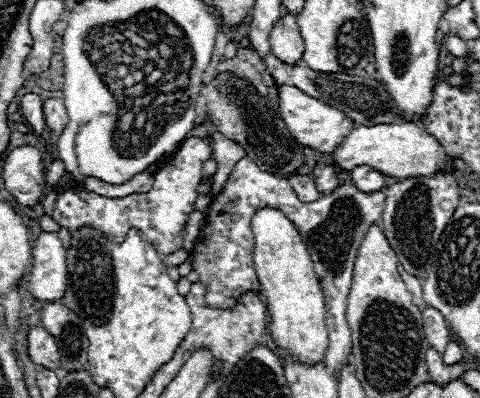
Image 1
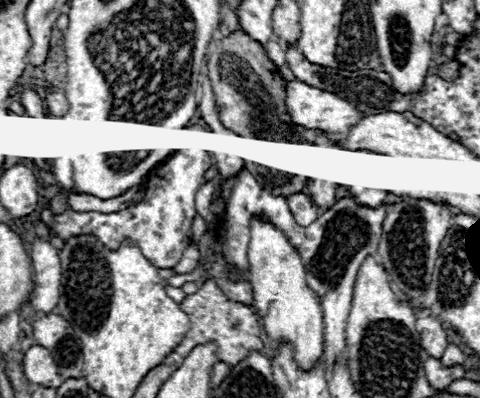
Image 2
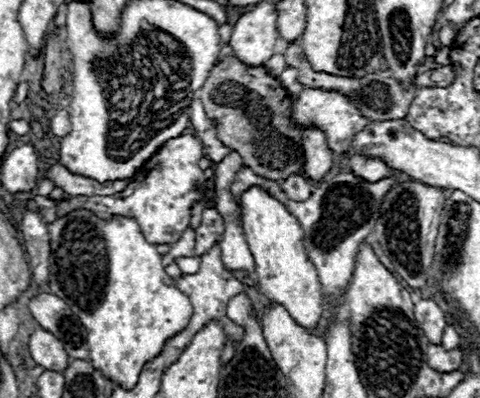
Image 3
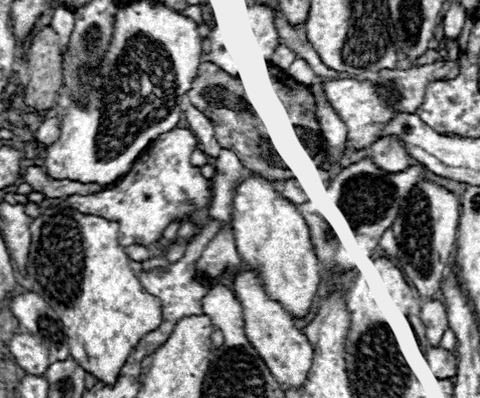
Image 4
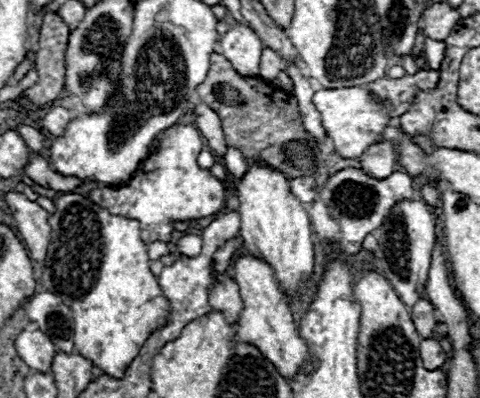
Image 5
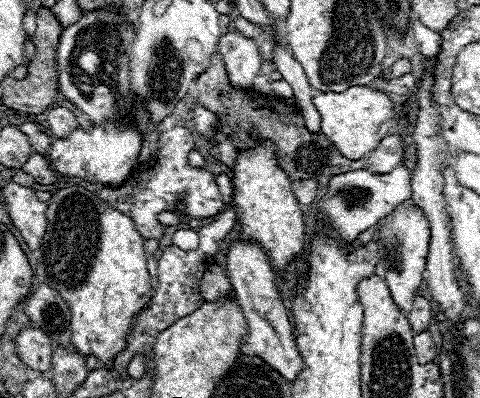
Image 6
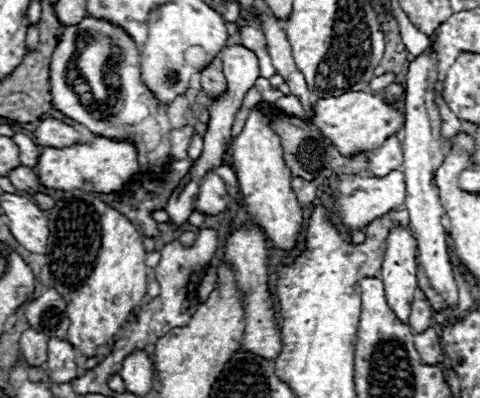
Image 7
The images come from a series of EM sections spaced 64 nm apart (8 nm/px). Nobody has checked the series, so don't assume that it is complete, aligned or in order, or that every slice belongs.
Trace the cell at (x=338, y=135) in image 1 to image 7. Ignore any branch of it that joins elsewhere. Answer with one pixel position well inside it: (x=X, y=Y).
(x=354, y=122)

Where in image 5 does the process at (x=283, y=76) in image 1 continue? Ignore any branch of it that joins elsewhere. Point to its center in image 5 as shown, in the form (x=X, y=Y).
(x=272, y=64)

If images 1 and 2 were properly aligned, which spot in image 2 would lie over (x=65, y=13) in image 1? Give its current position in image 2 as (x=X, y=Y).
(x=65, y=10)

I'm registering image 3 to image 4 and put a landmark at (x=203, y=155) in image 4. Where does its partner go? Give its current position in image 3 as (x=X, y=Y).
(x=206, y=158)

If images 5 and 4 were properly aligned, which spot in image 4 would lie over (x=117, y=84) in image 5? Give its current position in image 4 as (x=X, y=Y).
(x=106, y=92)

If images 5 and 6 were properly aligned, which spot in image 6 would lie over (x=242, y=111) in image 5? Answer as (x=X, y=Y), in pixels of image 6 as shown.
(x=242, y=114)

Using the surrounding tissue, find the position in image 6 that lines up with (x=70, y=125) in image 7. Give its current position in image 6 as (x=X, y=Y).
(x=75, y=119)

